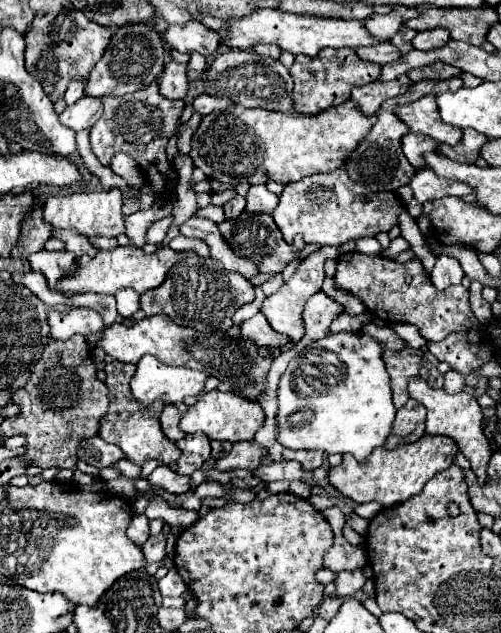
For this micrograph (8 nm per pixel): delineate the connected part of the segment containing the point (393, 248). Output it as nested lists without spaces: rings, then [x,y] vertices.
[[[397,237],[397,239],[393,239],[393,241],[389,243],[387,249],[381,251],[381,255],[387,257],[387,259],[395,259],[395,257],[397,257],[401,251],[405,251],[405,249],[409,249],[409,243],[407,243],[403,237]]]

